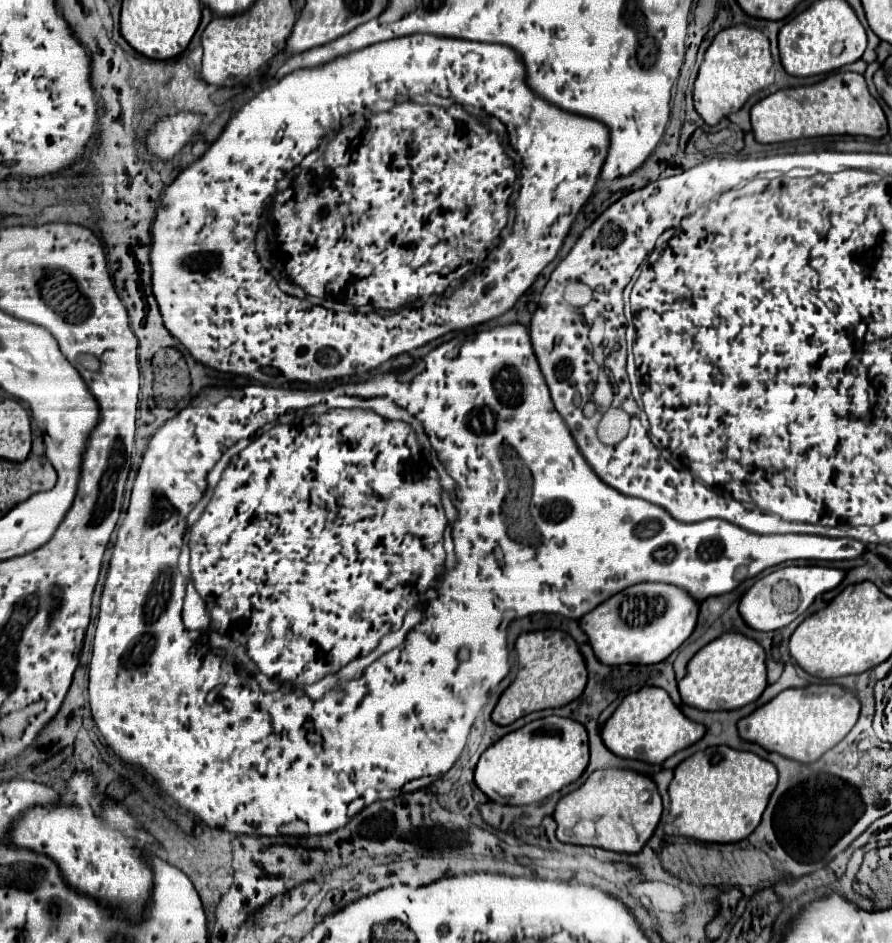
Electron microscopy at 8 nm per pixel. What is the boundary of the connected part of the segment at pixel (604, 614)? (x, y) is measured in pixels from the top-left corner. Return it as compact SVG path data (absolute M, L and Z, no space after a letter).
M639 583L589 611L579 625L603 665L655 665L667 659L693 633L697 615L699 603L691 601L691 595L683 589L665 583Z

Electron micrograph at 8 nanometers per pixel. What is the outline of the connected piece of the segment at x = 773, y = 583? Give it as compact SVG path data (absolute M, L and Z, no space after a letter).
M789 565L783 569L777 569L763 579L759 579L741 599L739 613L745 619L745 623L757 631L775 631L789 625L795 617L807 611L807 607L815 601L817 595L835 589L841 579L845 577L845 571L821 567L821 565Z

